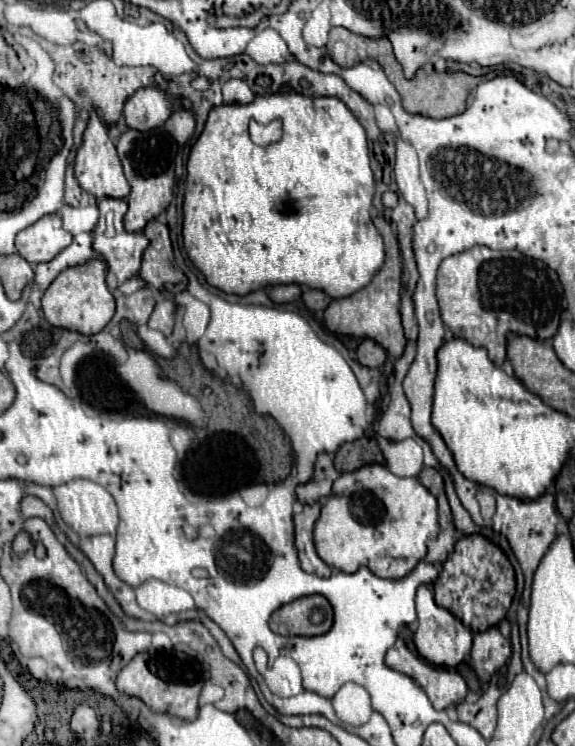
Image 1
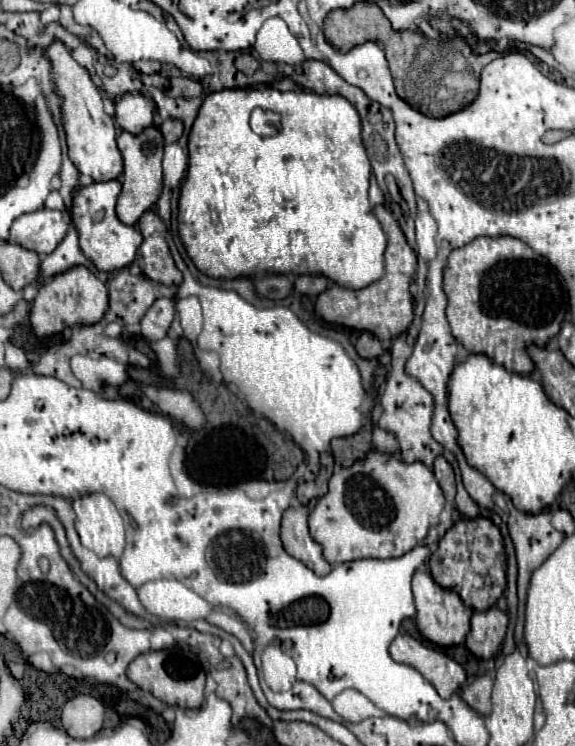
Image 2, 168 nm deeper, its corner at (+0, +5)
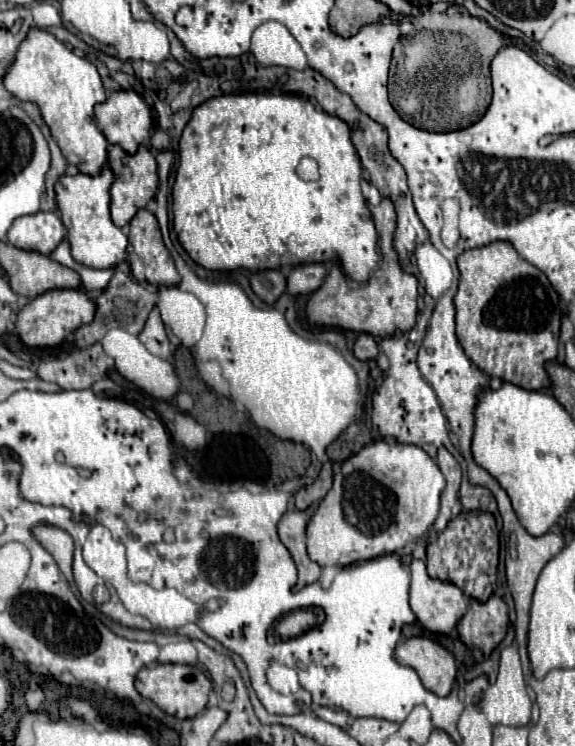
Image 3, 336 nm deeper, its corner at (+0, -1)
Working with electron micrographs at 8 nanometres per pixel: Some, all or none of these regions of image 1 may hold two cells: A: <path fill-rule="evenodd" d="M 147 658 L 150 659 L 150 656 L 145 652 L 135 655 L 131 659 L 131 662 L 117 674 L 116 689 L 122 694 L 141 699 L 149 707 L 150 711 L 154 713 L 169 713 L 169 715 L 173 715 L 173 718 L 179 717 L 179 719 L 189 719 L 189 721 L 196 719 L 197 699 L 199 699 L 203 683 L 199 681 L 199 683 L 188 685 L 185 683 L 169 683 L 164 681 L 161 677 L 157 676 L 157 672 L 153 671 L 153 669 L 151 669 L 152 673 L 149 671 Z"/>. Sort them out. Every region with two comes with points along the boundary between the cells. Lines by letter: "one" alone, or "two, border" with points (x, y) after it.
A: one

